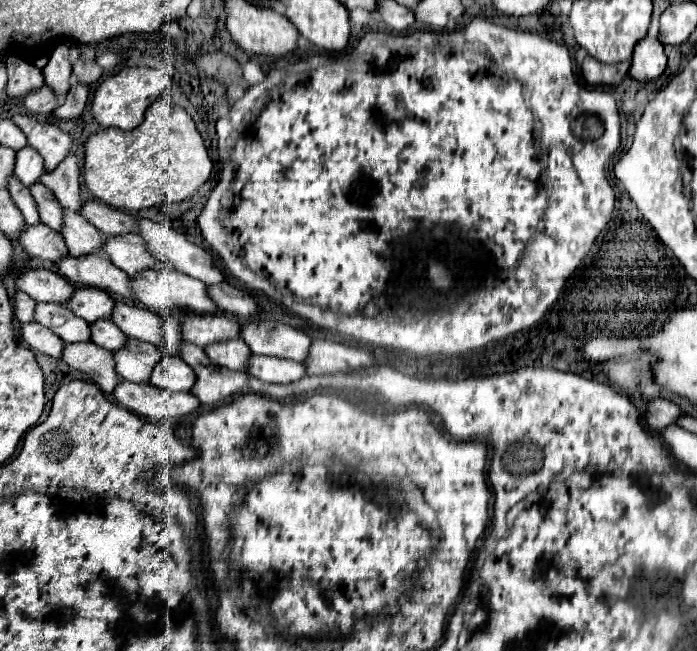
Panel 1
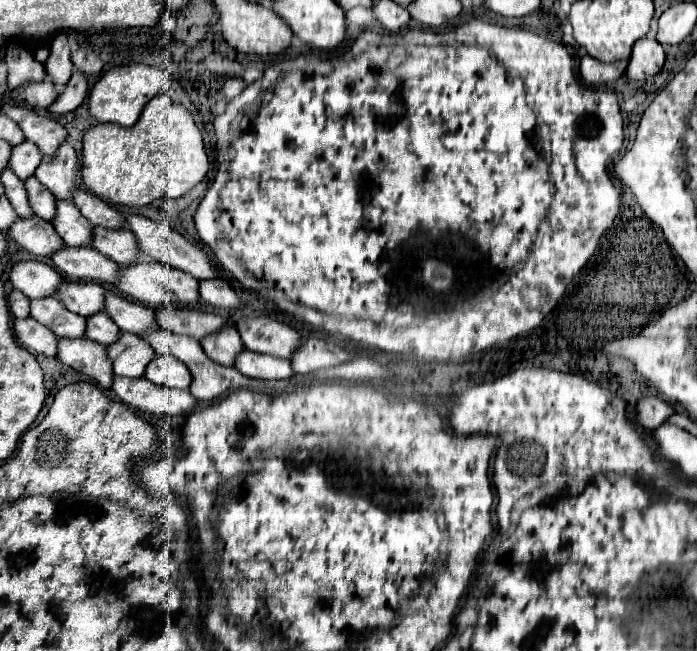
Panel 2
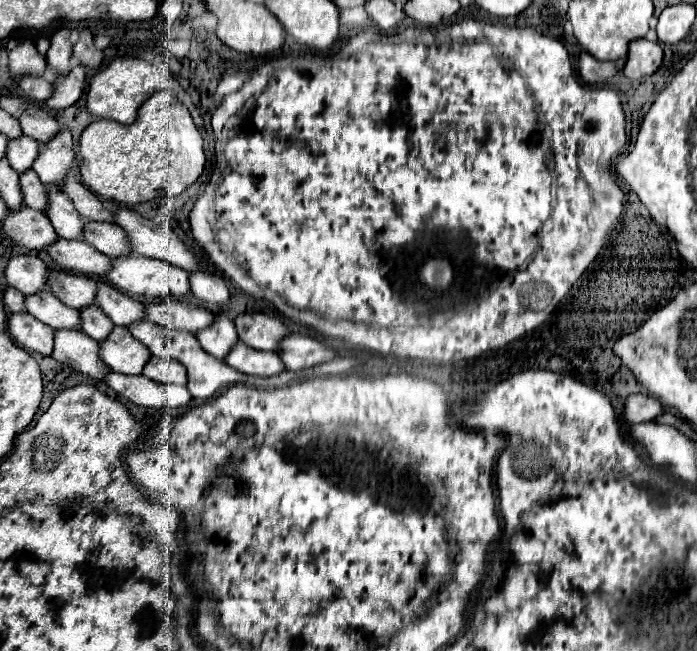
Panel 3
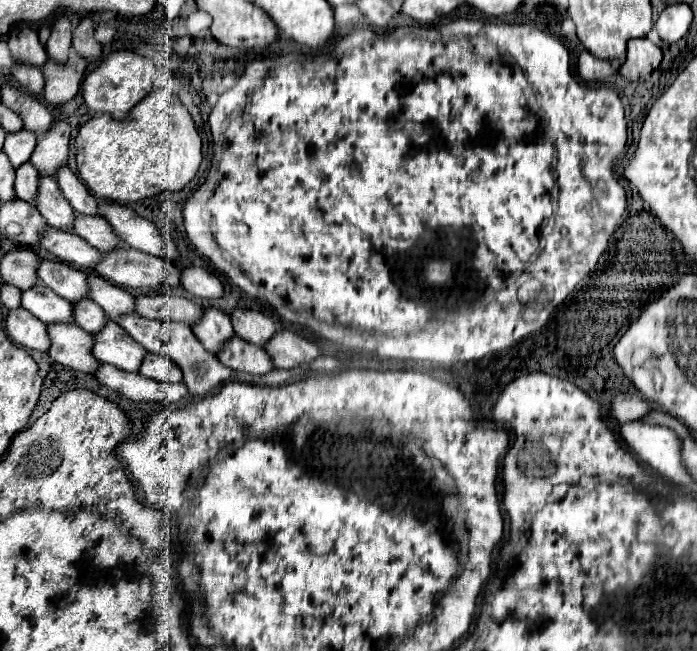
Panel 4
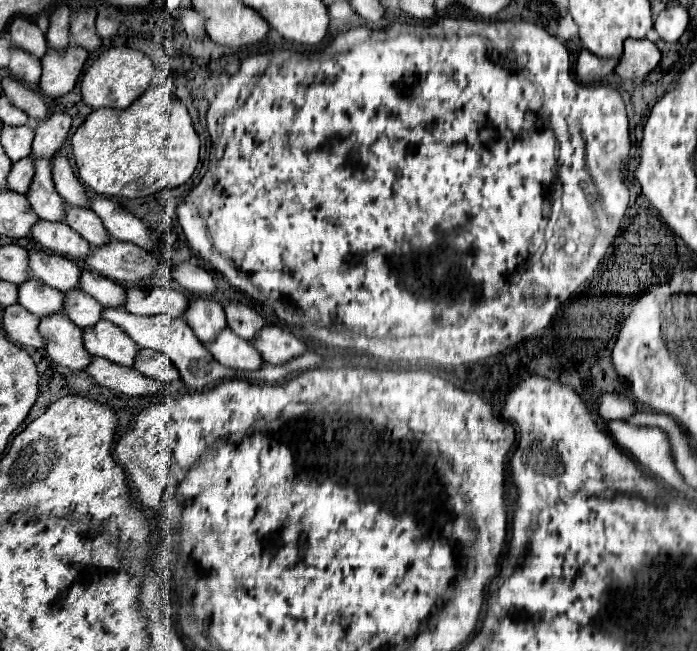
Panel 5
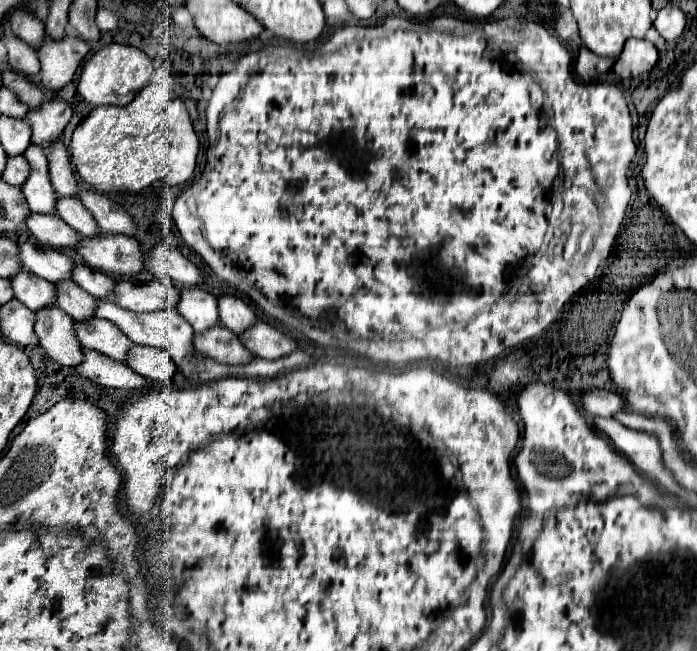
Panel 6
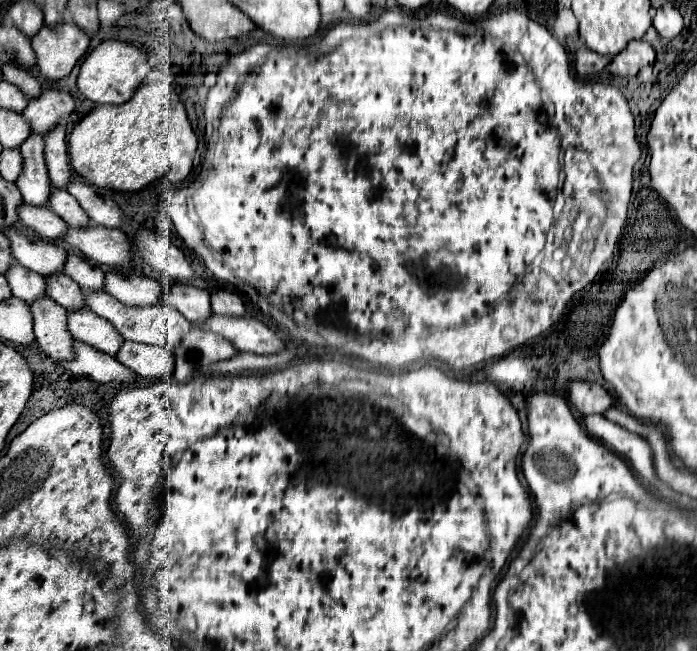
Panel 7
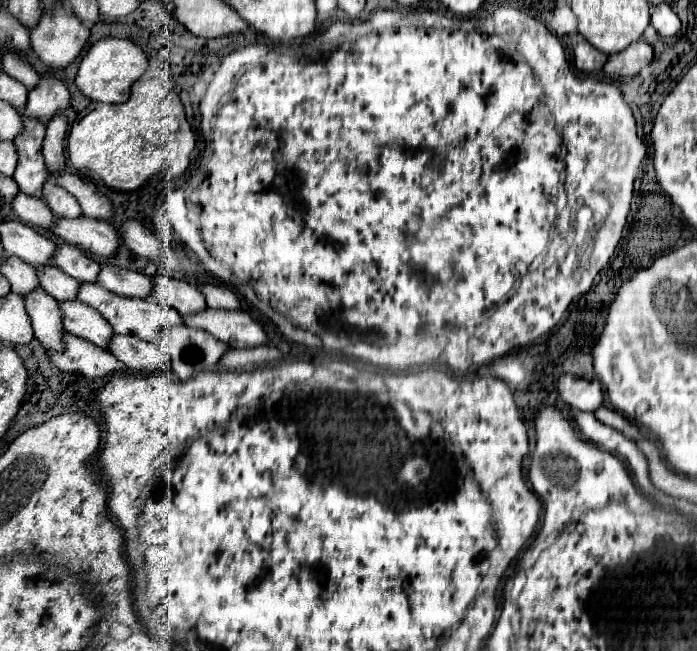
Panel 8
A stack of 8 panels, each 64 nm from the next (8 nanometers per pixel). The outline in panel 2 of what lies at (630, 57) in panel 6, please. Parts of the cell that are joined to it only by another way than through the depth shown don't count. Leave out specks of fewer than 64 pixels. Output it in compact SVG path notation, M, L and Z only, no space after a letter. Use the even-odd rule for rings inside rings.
M642 38L634 44L634 54L626 68L626 76L630 80L646 80L648 76L656 76L664 66L664 50L656 40Z

